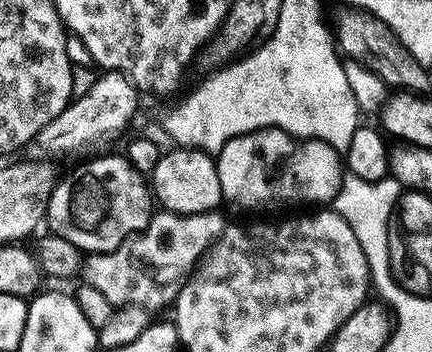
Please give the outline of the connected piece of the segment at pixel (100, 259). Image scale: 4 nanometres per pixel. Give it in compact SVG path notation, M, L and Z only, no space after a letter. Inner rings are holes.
M212 211L196 213L193 217L184 217L182 213L156 212L150 223L140 233L127 238L113 251L86 254L81 261L82 284L97 287L97 291L101 291L101 295L105 295L109 303L122 301L122 297L127 297L129 294L130 284L135 274L135 255L155 259L155 261L198 262L225 228L225 220L223 221L221 214L222 212Z

